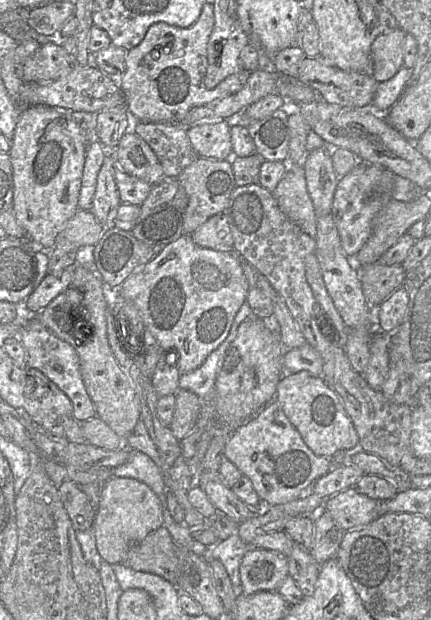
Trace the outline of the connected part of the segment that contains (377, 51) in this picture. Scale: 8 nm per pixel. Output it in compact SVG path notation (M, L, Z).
M397 28L379 35L372 43L373 77L380 83L391 79L404 66L404 40L406 33Z

